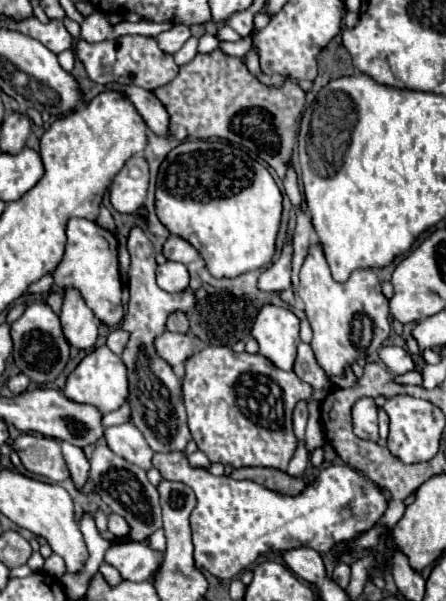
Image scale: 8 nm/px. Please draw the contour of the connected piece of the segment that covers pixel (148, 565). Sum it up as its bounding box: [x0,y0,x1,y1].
[104,542,164,582]

